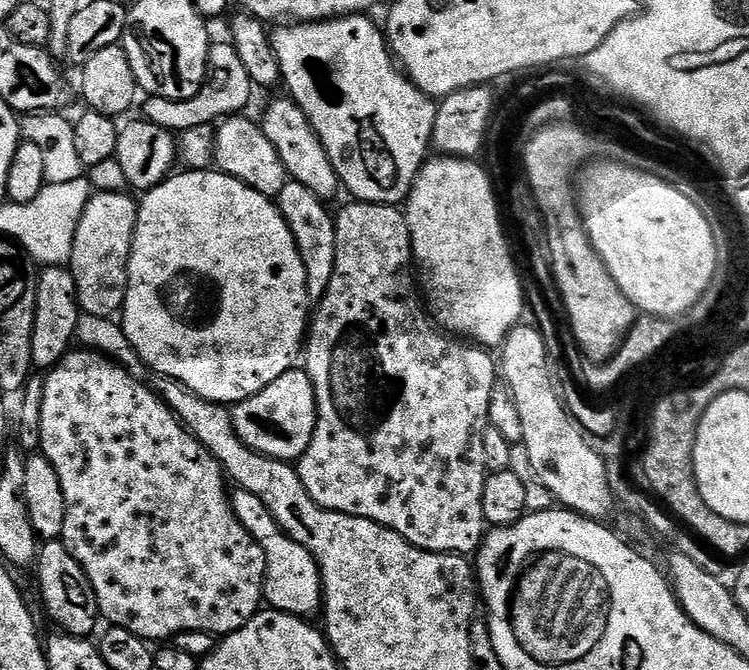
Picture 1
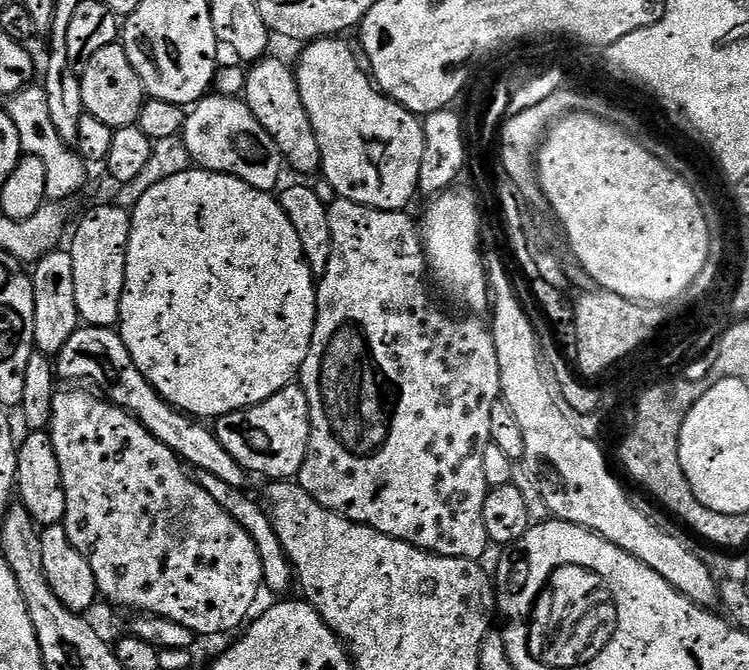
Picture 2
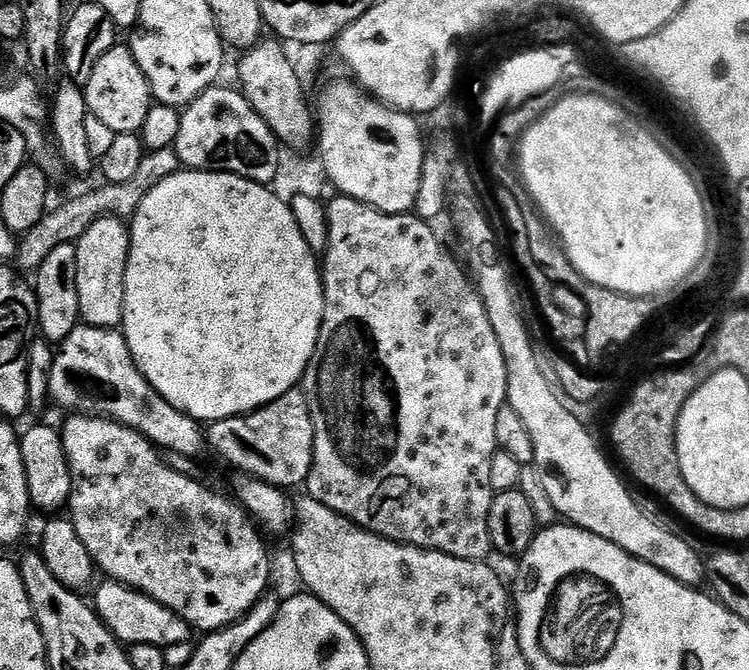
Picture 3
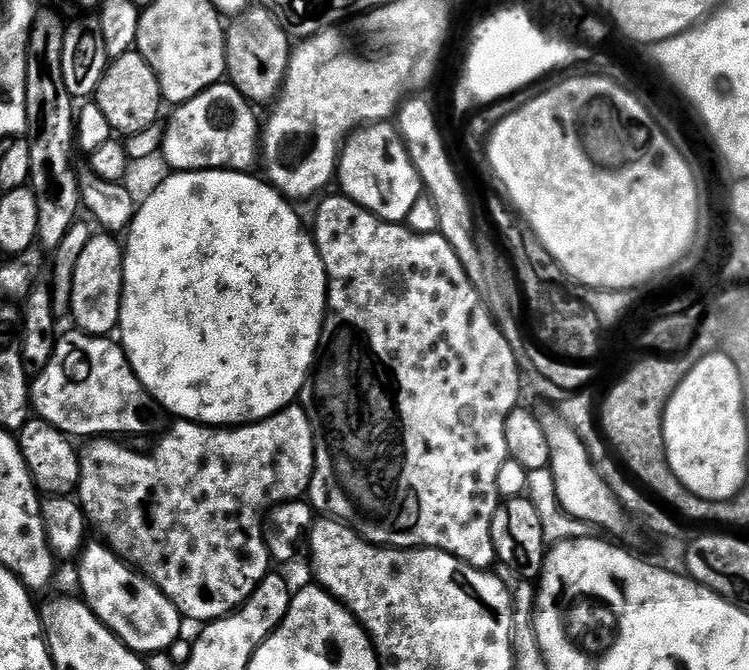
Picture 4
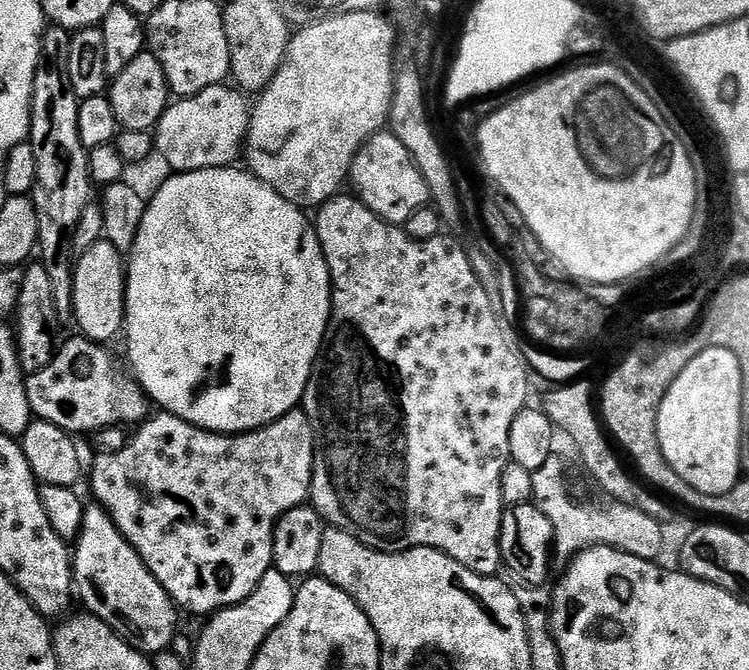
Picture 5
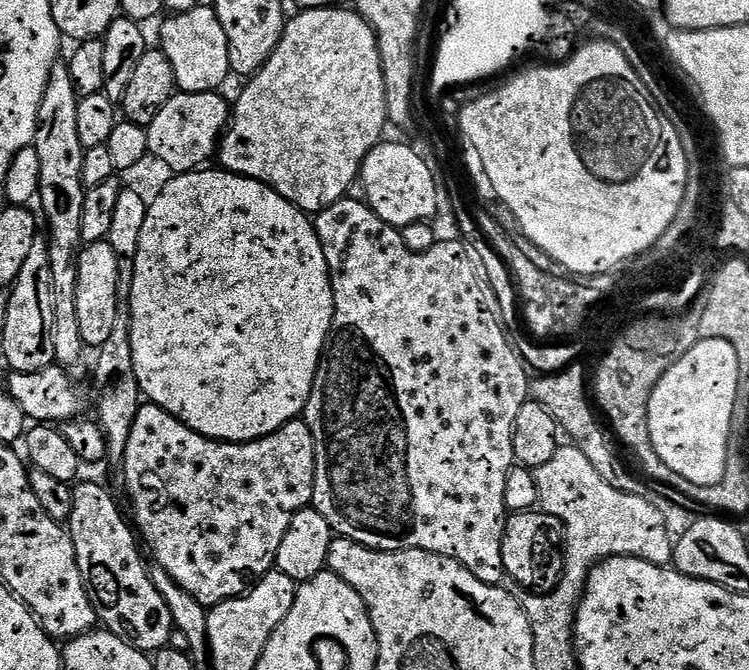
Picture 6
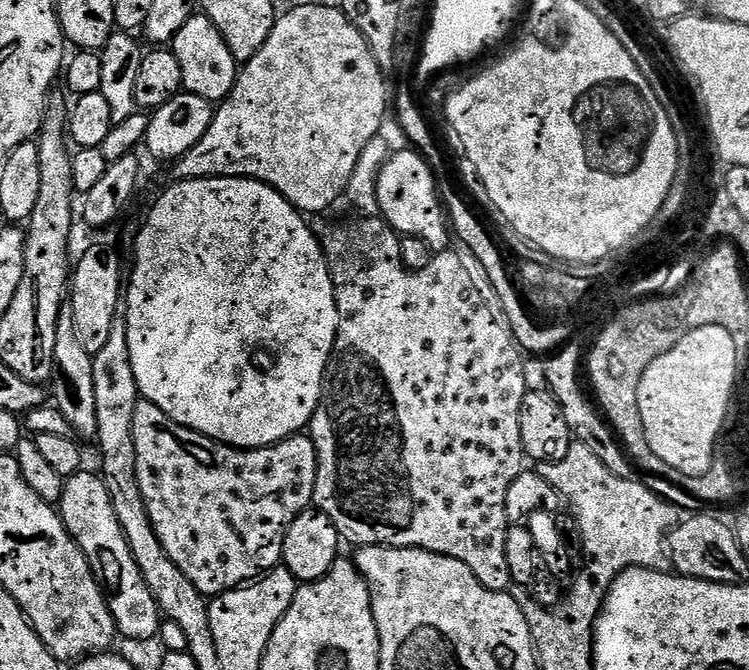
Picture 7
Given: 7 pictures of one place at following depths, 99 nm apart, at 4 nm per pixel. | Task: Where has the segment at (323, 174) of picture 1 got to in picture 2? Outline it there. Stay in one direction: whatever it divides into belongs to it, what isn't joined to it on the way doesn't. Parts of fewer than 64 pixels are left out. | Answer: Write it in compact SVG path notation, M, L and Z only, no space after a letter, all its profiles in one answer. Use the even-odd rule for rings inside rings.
M265 58L247 69L242 99L254 118L262 122L262 130L274 138L284 156L285 165L304 176L312 176L315 172L317 175L321 171L320 147L310 114L306 114L306 106L302 106L302 94L298 90L295 71L291 67L287 68L282 61L272 59Z

